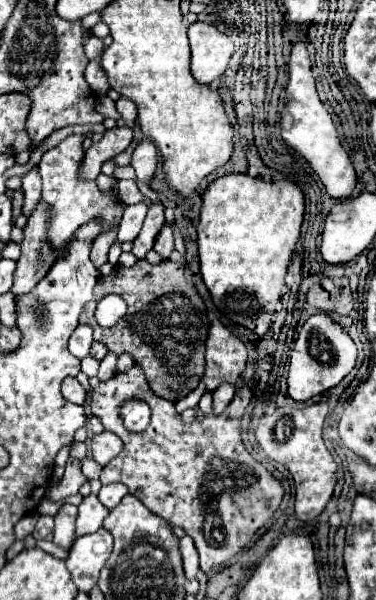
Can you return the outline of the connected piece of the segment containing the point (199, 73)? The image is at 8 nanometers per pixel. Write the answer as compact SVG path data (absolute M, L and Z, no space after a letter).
M194 22L188 28L192 48L192 76L200 84L212 84L220 78L234 52L232 40L222 34L216 26Z

